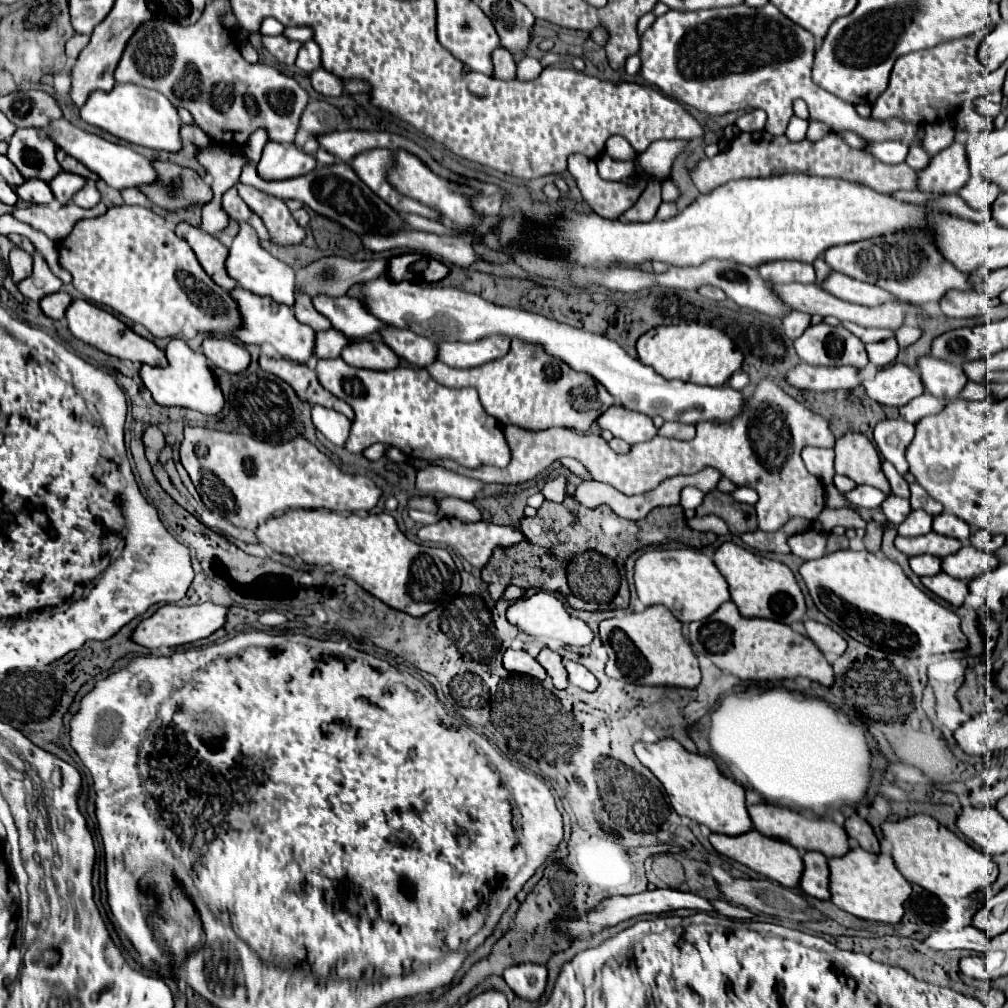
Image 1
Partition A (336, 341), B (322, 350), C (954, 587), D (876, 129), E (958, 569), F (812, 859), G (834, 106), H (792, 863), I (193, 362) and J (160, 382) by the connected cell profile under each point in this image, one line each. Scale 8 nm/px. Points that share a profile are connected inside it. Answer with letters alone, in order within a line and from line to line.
A B
C
D G
E
F
H
I J

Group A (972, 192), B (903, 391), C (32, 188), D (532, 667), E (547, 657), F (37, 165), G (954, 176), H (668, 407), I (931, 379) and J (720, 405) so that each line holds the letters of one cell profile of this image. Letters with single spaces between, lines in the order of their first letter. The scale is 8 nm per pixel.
A
B
C
D
E
F
G
H J
I

